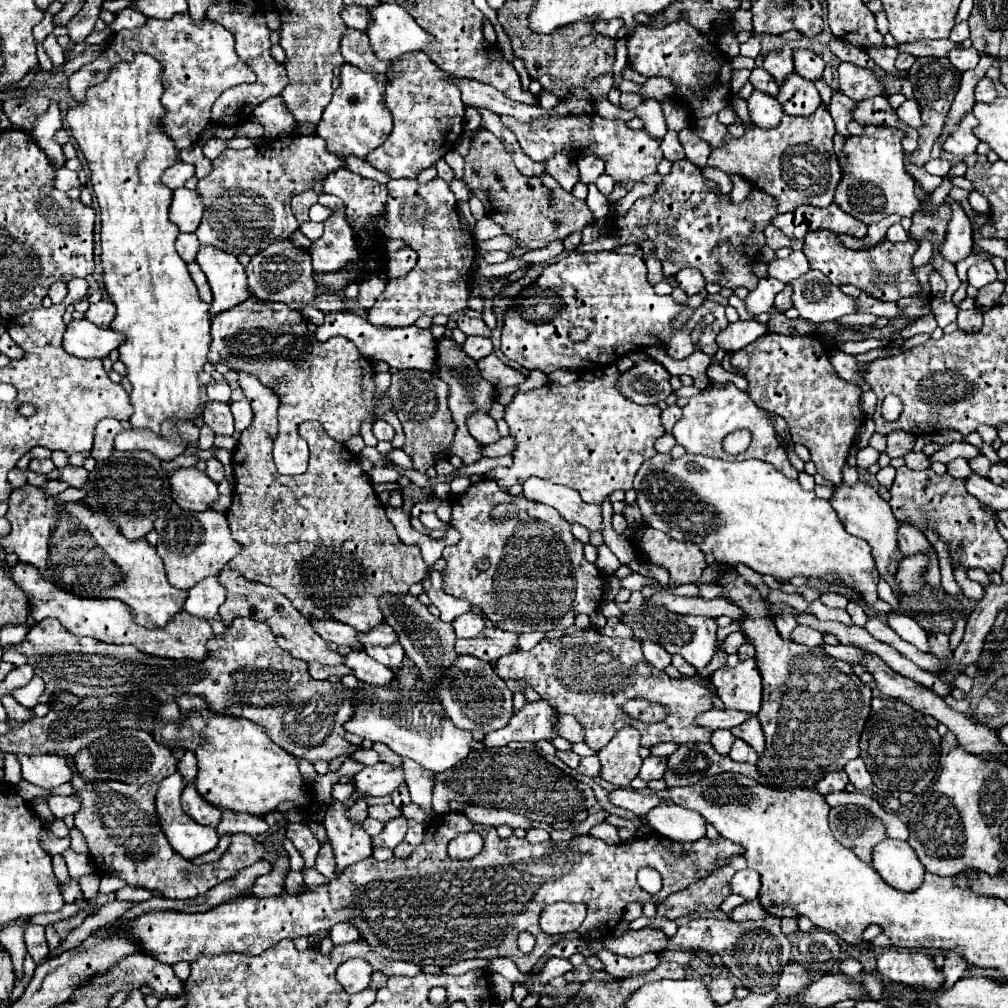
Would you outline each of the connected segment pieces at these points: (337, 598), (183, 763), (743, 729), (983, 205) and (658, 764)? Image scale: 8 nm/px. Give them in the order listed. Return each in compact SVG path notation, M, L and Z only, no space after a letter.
M238 371L238 383L240 383L240 389L244 391L246 399L250 401L252 405L252 411L254 411L254 419L250 423L248 429L242 431L242 437L232 453L232 467L234 467L234 477L236 477L236 487L234 487L234 493L232 493L232 505L230 509L226 511L226 517L228 517L228 523L230 523L230 531L232 531L232 537L242 545L242 551L228 563L232 569L236 569L242 577L246 577L248 581L256 581L256 583L264 583L264 585L270 585L274 589L278 589L282 595L286 595L292 605L304 615L304 617L332 617L336 621L342 621L342 623L348 623L352 627L356 627L358 631L370 631L372 627L380 625L384 621L376 601L382 593L408 593L410 585L414 583L420 583L428 571L426 563L422 561L422 555L420 555L420 549L414 547L414 545L404 545L398 535L396 535L396 529L394 525L388 521L386 513L384 513L384 507L378 499L378 495L372 491L372 483L368 479L368 475L362 471L356 455L352 455L344 445L340 445L336 439L328 437L324 427L318 423L318 421L306 421L300 425L300 435L308 441L308 447L310 447L310 461L308 461L308 471L302 473L302 475L282 475L278 473L274 461L272 461L272 445L274 445L274 439L278 435L278 395L260 383L260 379L256 379L254 375L250 373L244 373L244 371Z
M186 753L186 755L178 761L178 773L182 775L184 785L192 783L192 781L194 781L194 777L196 777L196 757L192 759L192 757L190 757L190 753Z
M748 717L742 725L732 727L730 731L732 731L734 737L738 737L738 739L746 741L748 745L752 745L758 753L764 751L764 733L762 733L758 717Z
M970 191L970 197L968 197L968 203L970 203L970 207L974 209L974 211L978 211L978 213L988 213L988 201L980 195L980 193L976 193L976 191Z
M650 755L648 759L644 759L644 763L642 763L642 769L640 769L638 777L642 777L644 781L662 779L662 777L664 777L664 773L666 773L666 763L668 763L668 759Z

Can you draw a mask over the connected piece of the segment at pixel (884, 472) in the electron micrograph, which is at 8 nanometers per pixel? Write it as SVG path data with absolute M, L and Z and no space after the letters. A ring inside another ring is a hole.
M884 467L884 469L880 469L880 471L876 473L878 483L880 483L882 487L886 487L886 489L890 489L890 487L892 487L894 477L896 477L896 469L894 469L894 467Z

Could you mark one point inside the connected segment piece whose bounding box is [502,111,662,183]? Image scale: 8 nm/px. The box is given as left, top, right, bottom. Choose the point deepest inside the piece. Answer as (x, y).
(628, 154)

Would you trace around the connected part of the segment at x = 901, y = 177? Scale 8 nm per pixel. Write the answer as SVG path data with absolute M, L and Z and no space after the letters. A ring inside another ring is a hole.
M868 125L860 137L846 139L842 153L846 157L848 171L842 175L834 193L834 203L844 213L870 225L892 213L912 217L912 213L920 209L920 201L914 195L914 179L904 169L904 151L900 147L904 135L906 133L896 127Z

